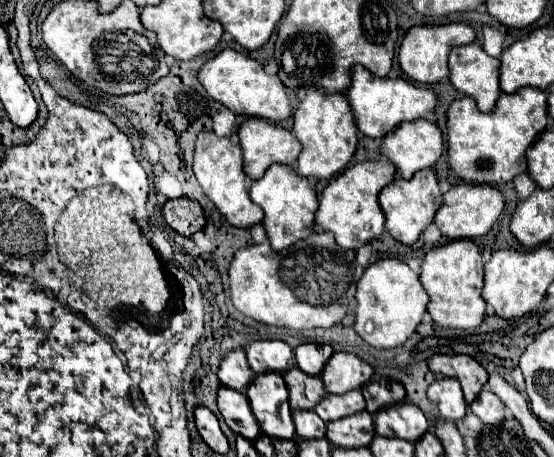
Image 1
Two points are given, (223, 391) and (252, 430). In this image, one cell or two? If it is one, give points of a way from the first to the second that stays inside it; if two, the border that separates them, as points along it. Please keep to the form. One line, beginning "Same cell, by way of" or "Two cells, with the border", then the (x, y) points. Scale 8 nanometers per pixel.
Same cell, by way of (251, 428)

